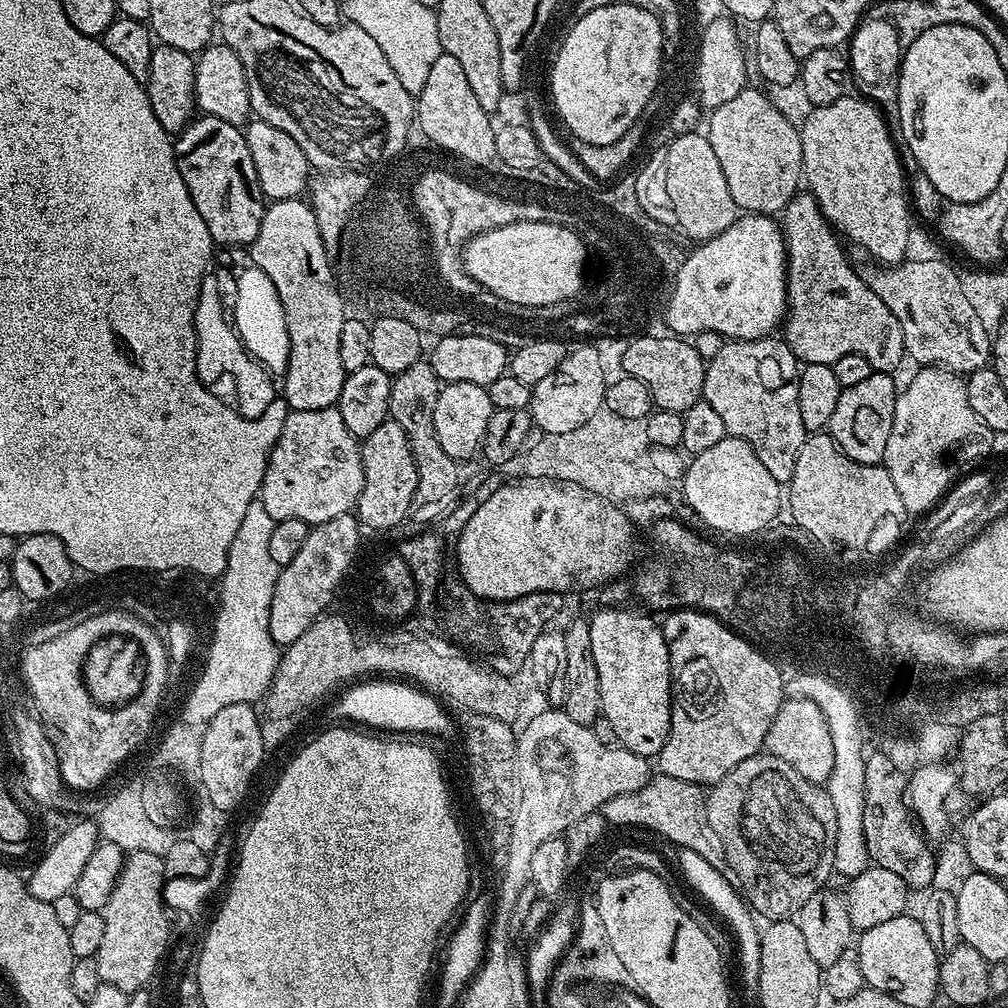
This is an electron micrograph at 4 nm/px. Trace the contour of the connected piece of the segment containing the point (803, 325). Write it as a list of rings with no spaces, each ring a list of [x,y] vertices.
[[[807,190],[797,191],[790,203],[786,205],[782,213],[782,231],[784,233],[784,250],[786,253],[786,271],[788,273],[788,310],[786,319],[782,324],[782,339],[784,343],[790,346],[790,350],[796,355],[797,361],[801,365],[805,364],[833,364],[838,362],[838,358],[846,358],[846,354],[862,354],[862,358],[866,358],[866,362],[870,362],[872,369],[878,372],[891,373],[892,368],[896,368],[900,364],[900,359],[905,359],[905,350],[903,346],[902,327],[899,326],[898,319],[890,312],[885,302],[882,302],[874,291],[870,290],[870,286],[866,284],[859,276],[854,264],[844,257],[845,245],[842,243],[841,237],[837,235],[831,224],[822,214],[822,210],[818,206],[818,202]]]

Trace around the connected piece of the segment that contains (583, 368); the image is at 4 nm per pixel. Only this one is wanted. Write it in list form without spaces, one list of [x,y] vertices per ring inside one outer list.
[[[591,343],[581,348],[573,347],[562,358],[558,370],[554,374],[546,374],[542,382],[532,385],[532,413],[533,425],[541,433],[563,434],[570,430],[577,430],[578,426],[586,424],[590,418],[604,407],[604,390],[606,381],[603,378],[599,352]]]

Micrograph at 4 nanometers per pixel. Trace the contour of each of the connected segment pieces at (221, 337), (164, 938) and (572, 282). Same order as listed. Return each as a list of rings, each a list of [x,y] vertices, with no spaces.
[[[205,276],[196,303],[196,373],[215,396],[253,420],[261,416],[270,402],[278,399],[278,388],[272,385],[273,377],[265,367],[244,348],[229,317],[224,317],[224,300],[220,297],[220,284],[214,276]]]
[[[131,852],[125,857],[119,880],[103,908],[106,934],[95,956],[101,984],[118,986],[118,990],[134,993],[138,986],[146,986],[148,973],[155,966],[156,957],[170,947],[168,924],[170,916],[162,898],[164,877],[163,857],[148,852]]]
[[[517,221],[516,224],[511,224],[510,226],[502,226],[501,228],[495,228],[489,232],[483,232],[480,236],[475,236],[473,240],[468,241],[464,245],[463,250],[464,265],[466,270],[475,283],[480,284],[485,290],[493,292],[500,298],[506,299],[508,302],[518,303],[522,306],[532,306],[532,307],[546,307],[554,303],[562,303],[564,301],[571,301],[572,296],[576,296],[584,288],[584,265],[586,265],[586,259],[580,253],[580,244],[574,242],[574,238],[566,238],[566,234],[557,232],[555,229],[549,229],[547,226],[539,226],[535,221],[532,222],[520,222]]]

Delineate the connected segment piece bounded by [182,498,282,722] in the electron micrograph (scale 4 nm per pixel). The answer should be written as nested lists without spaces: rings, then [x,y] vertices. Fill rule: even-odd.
[[[258,498],[250,502],[242,517],[242,526],[238,526],[238,534],[234,534],[234,542],[230,542],[228,565],[218,584],[218,646],[213,649],[204,680],[199,687],[191,688],[182,702],[189,721],[205,719],[208,722],[228,701],[247,704],[258,699],[276,676],[282,652],[268,629],[268,611],[281,570],[281,565],[270,558],[270,530],[274,530],[275,525],[276,521],[266,514],[266,506]]]

